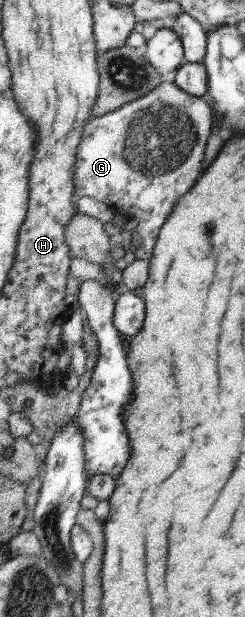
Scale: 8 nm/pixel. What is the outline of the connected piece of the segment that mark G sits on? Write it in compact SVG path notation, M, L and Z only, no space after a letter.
M164 81L148 95L133 100L116 111L94 117L94 120L86 124L86 136L79 145L78 162L75 164L75 201L90 196L102 204L107 204L114 212L138 220L142 247L134 249L136 259L152 258L161 228L173 211L174 205L177 205L177 200L181 199L181 196L187 194L196 178L200 176L205 156L204 146L212 128L210 107L202 97L194 98L175 82Z

